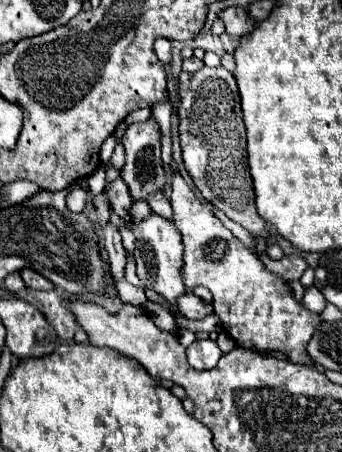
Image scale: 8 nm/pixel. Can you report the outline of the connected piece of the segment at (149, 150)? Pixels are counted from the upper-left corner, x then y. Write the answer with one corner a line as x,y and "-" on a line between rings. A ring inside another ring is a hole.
148,117
146,121
132,123
128,127
128,133
126,133
122,145
126,149
126,165
124,165
120,175
126,181
126,185
130,187
132,199
140,201
140,199
146,199
148,195
152,195
156,191
162,191
166,187
166,173
162,169
162,159
160,159
162,143
160,143
160,125
158,125
158,121
154,117

